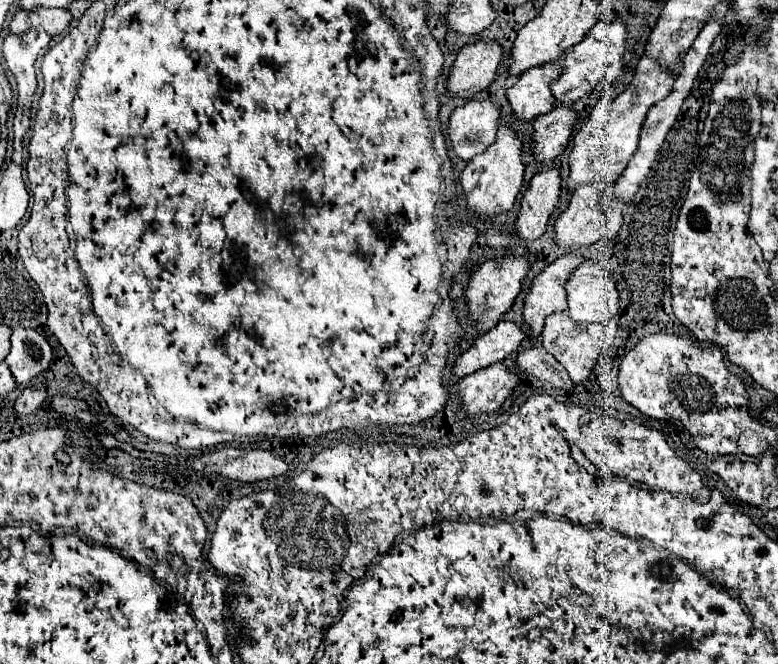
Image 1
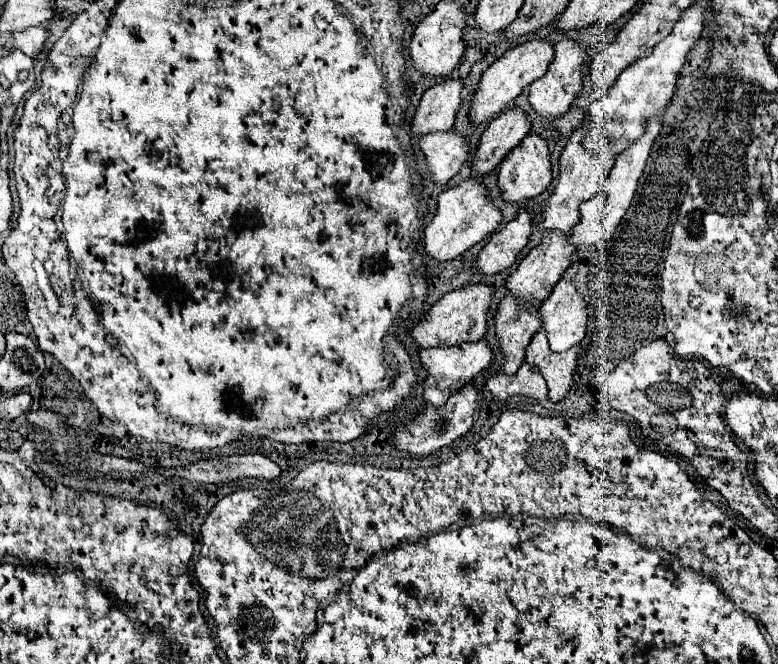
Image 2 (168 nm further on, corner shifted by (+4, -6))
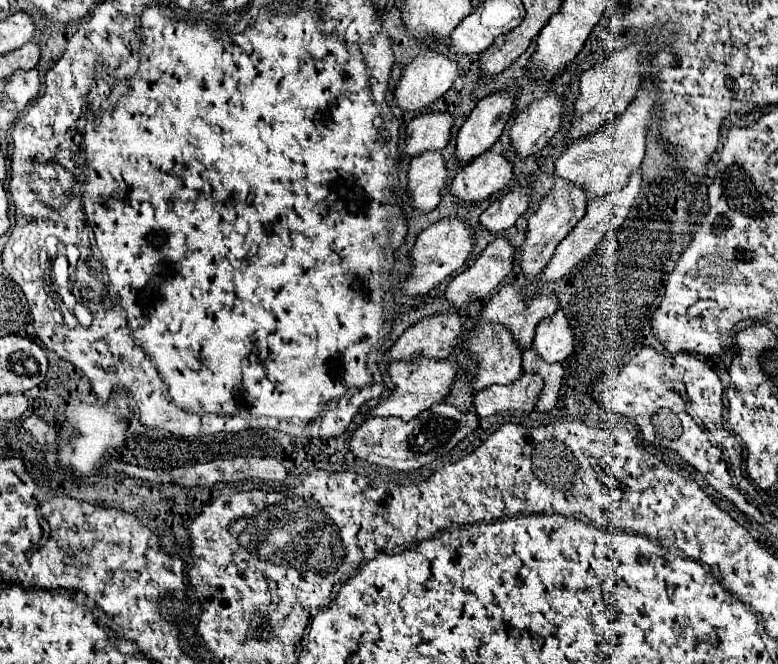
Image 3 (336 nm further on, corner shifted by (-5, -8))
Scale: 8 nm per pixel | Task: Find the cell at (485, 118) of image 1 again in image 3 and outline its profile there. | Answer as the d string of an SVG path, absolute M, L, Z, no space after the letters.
M427 150L411 160L409 192L411 206L419 212L431 212L441 200L441 188L447 180L447 160L439 150Z

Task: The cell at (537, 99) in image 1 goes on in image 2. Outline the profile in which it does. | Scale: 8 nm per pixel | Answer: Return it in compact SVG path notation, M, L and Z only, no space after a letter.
M512 106L510 110L502 112L498 118L494 118L484 134L480 136L480 144L474 152L472 168L476 174L492 174L498 164L506 158L506 154L522 142L522 138L530 130L530 120L518 106Z

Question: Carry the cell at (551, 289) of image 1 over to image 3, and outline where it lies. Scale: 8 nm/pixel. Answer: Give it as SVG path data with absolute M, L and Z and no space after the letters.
M481 322L467 336L465 342L467 342L467 348L473 354L477 354L477 362L479 362L479 372L477 372L477 376L473 380L475 390L487 388L491 384L511 384L511 382L521 378L521 374L523 374L523 366L521 366L523 348L519 346L515 336L505 326L501 326L497 322Z

